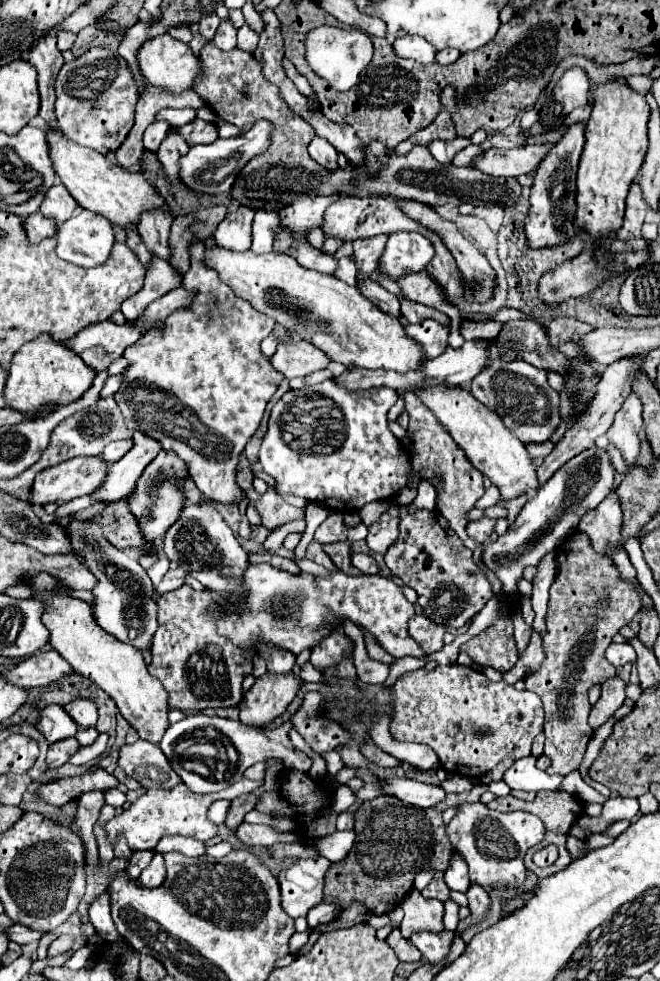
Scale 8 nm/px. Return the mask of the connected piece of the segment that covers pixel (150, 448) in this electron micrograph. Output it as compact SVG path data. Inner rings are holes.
M140 431L134 433L134 447L116 463L108 467L106 481L100 485L100 489L90 495L94 503L112 503L122 497L126 497L130 491L134 491L134 483L142 477L142 471L148 467L148 463L160 453L160 443L142 435Z

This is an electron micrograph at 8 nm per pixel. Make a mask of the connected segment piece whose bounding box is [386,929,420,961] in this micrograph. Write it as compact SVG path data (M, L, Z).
M392 929L392 933L388 935L386 941L394 949L394 953L398 955L400 961L420 961L420 951L400 935L400 929Z

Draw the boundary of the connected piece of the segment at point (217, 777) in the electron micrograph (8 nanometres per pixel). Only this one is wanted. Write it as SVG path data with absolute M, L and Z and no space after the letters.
M188 713L182 721L170 725L166 735L160 741L160 749L172 763L174 771L182 777L182 781L196 793L214 793L234 785L242 779L242 773L268 757L278 757L286 763L286 767L296 767L308 771L312 761L306 753L298 751L288 731L292 729L290 721L270 729L270 727L246 727L240 721L224 719L224 717L208 717L204 713Z

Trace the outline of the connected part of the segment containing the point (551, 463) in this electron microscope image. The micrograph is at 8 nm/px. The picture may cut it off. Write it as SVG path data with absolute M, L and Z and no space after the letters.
M632 357L632 359L618 359L618 361L614 361L612 365L606 367L606 371L602 373L602 381L598 383L598 389L596 389L596 395L594 395L594 401L592 401L590 409L588 409L588 411L566 431L566 435L554 445L552 453L544 459L544 463L542 463L540 467L536 467L536 471L538 471L538 483L540 483L540 485L544 485L544 483L546 483L562 465L566 465L574 455L582 453L584 449L594 447L596 437L600 437L600 435L604 435L604 433L608 431L610 423L614 421L616 411L622 407L622 403L626 401L626 395L630 395L630 391L632 391L632 389L630 389L630 383L632 383L636 371L640 369L640 365L642 365L642 357Z

